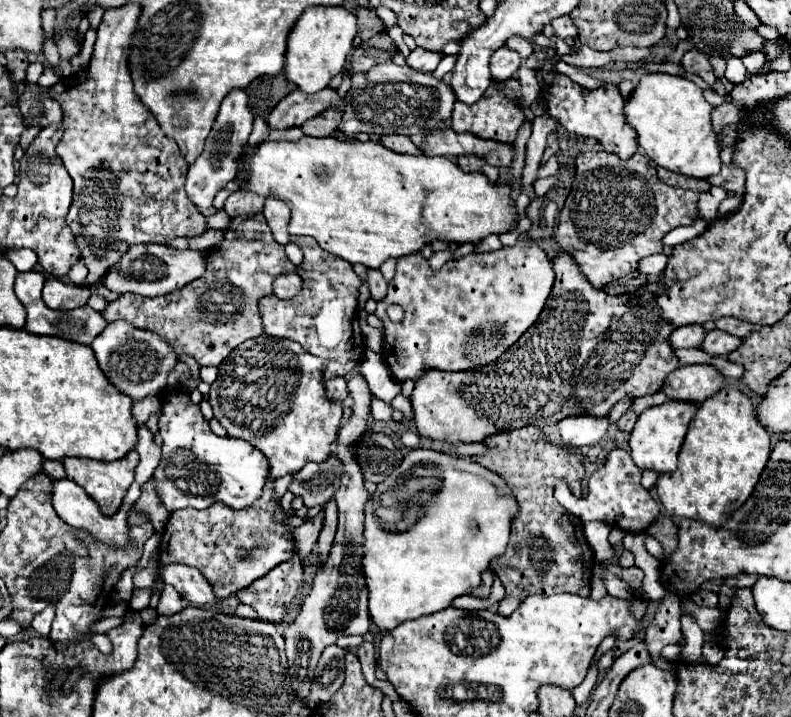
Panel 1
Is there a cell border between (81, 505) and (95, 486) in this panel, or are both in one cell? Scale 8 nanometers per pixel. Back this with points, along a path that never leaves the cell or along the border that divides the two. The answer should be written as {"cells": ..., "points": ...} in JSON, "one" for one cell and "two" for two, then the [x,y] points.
{"cells":"two","points":[[67,478],[83,487],[91,497],[91,500],[99,505],[100,511],[107,516],[114,515],[118,511],[122,506],[128,488],[135,481]]}

